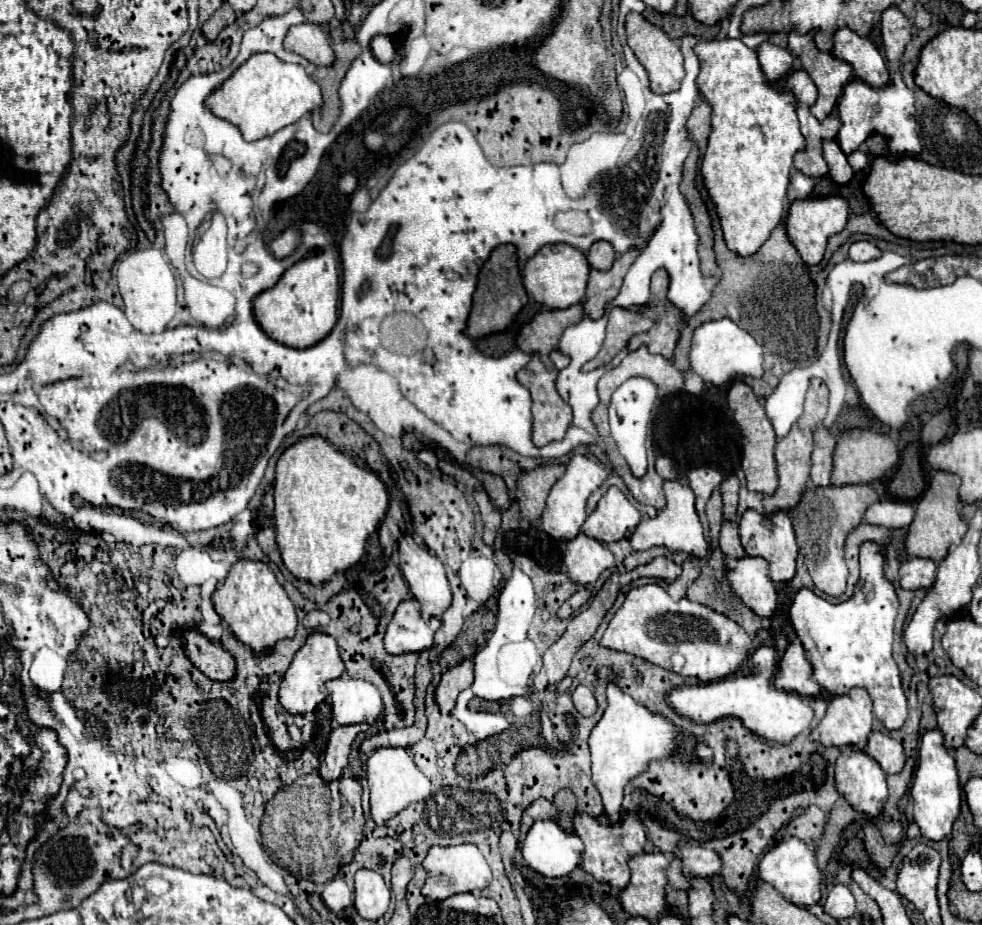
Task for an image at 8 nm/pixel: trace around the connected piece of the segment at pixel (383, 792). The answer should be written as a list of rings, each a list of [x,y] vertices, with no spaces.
[[[378,748],[366,760],[366,774],[370,786],[370,816],[376,826],[386,824],[406,806],[424,800],[430,794],[430,780],[418,770],[414,760],[404,748]]]

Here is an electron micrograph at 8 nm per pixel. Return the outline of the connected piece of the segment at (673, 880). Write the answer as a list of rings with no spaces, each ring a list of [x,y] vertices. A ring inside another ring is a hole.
[[[674,858],[666,870],[668,876],[668,884],[676,890],[688,890],[688,880],[682,874],[682,862],[678,858]]]

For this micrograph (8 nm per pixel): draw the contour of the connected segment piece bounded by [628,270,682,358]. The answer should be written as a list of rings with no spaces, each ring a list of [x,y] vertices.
[[[656,270],[650,282],[650,300],[642,314],[650,320],[654,320],[654,326],[644,332],[636,334],[628,342],[628,350],[636,350],[640,346],[646,346],[652,354],[660,354],[664,358],[672,358],[672,352],[676,348],[678,336],[680,336],[680,312],[668,302],[668,274],[664,270]]]

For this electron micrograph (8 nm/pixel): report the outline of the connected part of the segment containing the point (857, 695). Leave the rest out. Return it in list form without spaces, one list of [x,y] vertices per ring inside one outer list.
[[[852,688],[846,696],[836,696],[826,710],[826,716],[820,724],[810,732],[812,742],[820,742],[822,746],[852,746],[854,750],[864,750],[868,734],[872,730],[872,700],[864,688]]]

